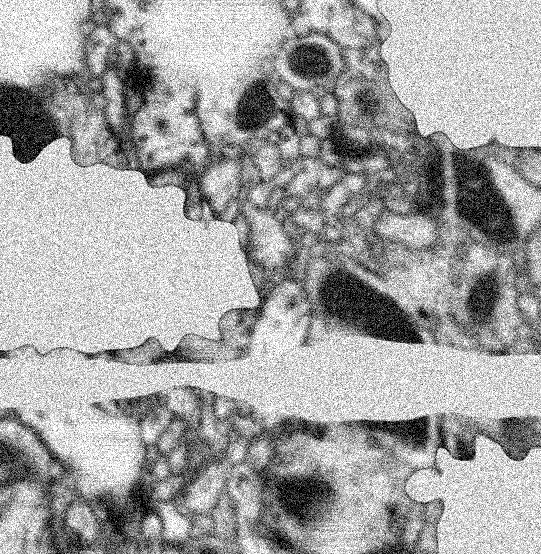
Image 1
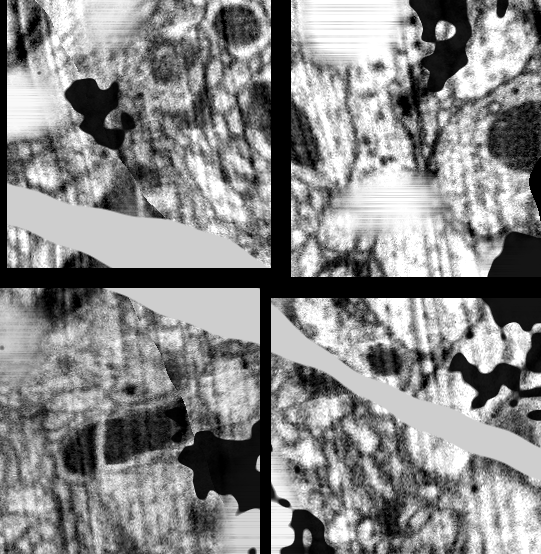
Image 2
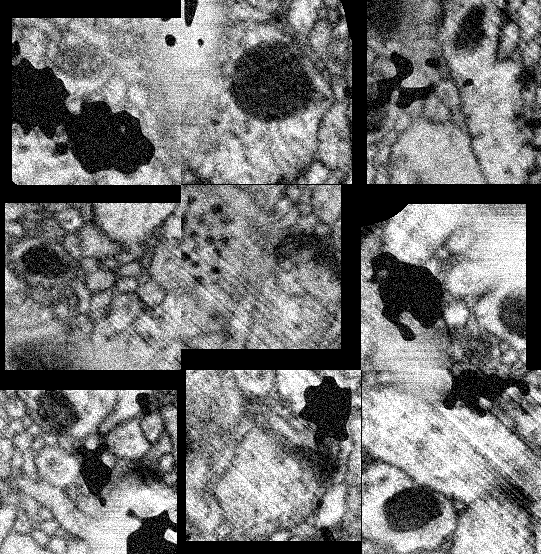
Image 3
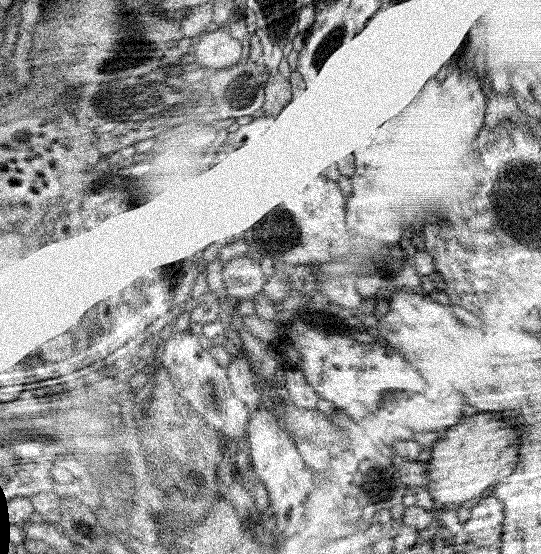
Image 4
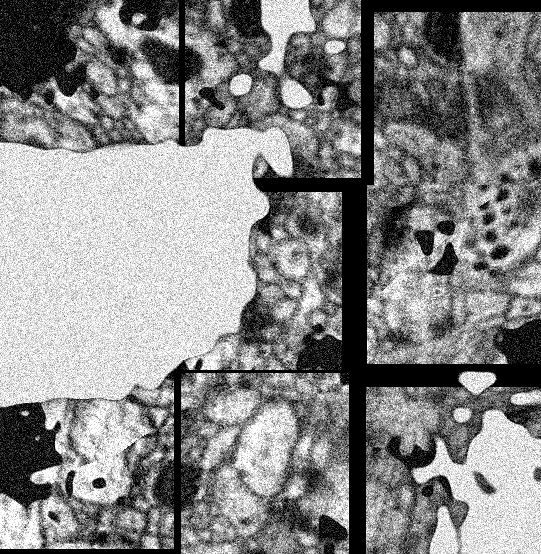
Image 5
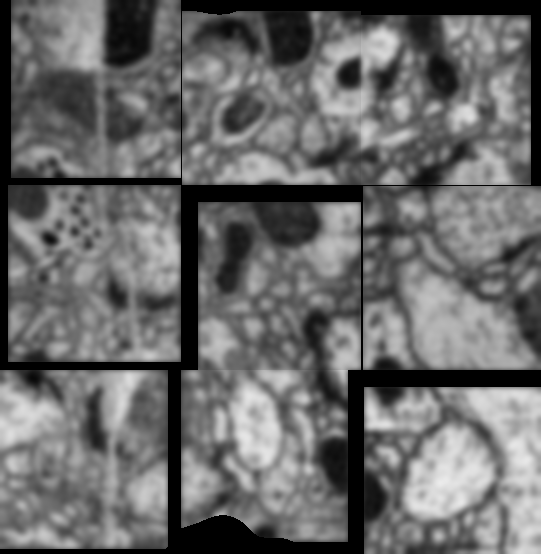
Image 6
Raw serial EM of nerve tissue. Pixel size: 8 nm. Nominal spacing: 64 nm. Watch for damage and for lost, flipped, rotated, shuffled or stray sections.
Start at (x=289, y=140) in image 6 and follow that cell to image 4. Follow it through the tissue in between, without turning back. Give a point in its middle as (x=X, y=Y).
(x=279, y=93)

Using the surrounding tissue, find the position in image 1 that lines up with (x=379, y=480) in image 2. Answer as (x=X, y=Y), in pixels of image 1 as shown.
(x=140, y=475)

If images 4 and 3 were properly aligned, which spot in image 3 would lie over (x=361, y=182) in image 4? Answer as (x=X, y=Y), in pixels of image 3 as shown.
(x=478, y=118)

